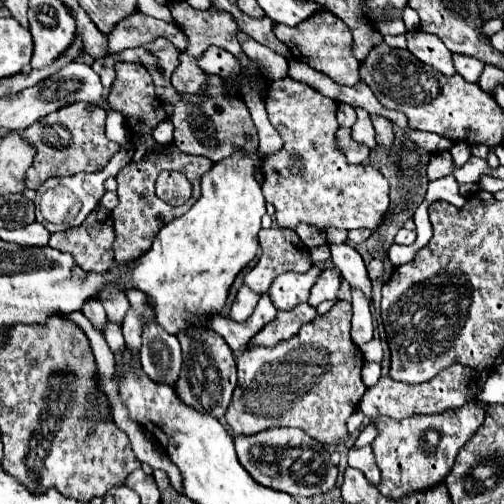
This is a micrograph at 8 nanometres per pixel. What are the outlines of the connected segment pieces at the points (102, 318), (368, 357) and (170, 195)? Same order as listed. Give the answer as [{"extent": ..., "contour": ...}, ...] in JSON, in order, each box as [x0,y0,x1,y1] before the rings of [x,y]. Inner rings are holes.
[{"extent":[82,299,108,333],"contour":[[[96,299],[86,301],[86,305],[82,307],[82,315],[94,325],[94,329],[98,329],[100,333],[104,331],[108,319],[106,319],[106,313],[104,313],[104,307],[100,301],[96,301]]]},{"extent":[360,339,382,363],"contour":[[[378,339],[368,341],[360,351],[364,355],[364,361],[374,361],[374,363],[380,363],[382,361],[382,345],[380,345]]]},{"extent":[156,171,192,205],"contour":[[[162,171],[156,181],[156,195],[168,205],[184,205],[192,197],[192,183],[180,171]]]}]

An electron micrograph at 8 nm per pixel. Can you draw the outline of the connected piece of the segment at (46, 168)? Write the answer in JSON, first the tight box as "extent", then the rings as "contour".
{"extent":[22,101,120,189],"contour":[[[76,101],[76,105],[66,105],[56,113],[44,117],[44,121],[36,121],[22,131],[24,141],[30,141],[36,149],[36,159],[24,177],[26,189],[38,189],[46,179],[60,175],[76,175],[80,171],[100,171],[106,167],[110,157],[120,151],[120,145],[110,141],[104,133],[106,127],[106,111],[96,105],[88,105]]]}

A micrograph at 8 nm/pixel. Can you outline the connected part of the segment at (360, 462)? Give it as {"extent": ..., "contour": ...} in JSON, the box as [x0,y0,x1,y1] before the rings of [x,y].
{"extent":[348,445,380,485],"contour":[[[370,445],[352,447],[350,453],[348,453],[348,465],[354,467],[354,469],[360,469],[368,477],[370,483],[378,485],[378,481],[380,481],[380,469],[376,467],[374,453],[372,453]]]}

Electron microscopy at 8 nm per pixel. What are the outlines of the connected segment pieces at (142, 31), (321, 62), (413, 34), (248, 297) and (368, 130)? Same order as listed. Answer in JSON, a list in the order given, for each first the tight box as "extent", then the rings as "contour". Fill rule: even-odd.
[{"extent":[108,11,188,53],"contour":[[[136,11],[132,13],[132,17],[126,17],[124,21],[120,21],[114,27],[114,31],[108,35],[110,53],[122,53],[124,49],[140,47],[140,45],[152,43],[158,37],[172,41],[172,45],[176,45],[178,49],[184,49],[188,45],[184,33],[180,33],[180,29],[174,23],[166,23]]]},{"extent":[274,13,360,85],"contour":[[[316,13],[310,19],[288,27],[288,25],[276,25],[274,29],[276,37],[290,47],[290,53],[294,55],[296,61],[310,65],[312,69],[328,75],[332,81],[340,85],[356,85],[358,79],[358,67],[360,63],[356,57],[352,57],[352,31],[344,21],[338,17],[332,17],[332,13]]]},{"extent":[406,29,456,77],"contour":[[[414,29],[406,33],[406,39],[408,39],[408,51],[416,55],[422,63],[438,69],[446,77],[452,77],[456,73],[452,63],[452,53],[440,41],[440,37],[428,35],[422,29]]]},{"extent":[230,285,260,321],"contour":[[[242,285],[238,295],[236,295],[236,301],[234,301],[232,309],[230,309],[230,319],[234,319],[234,321],[248,319],[252,315],[252,311],[254,311],[258,299],[260,299],[260,295],[256,291],[248,289],[248,285]]]},{"extent":[352,109,376,151],"contour":[[[356,109],[356,113],[358,113],[358,121],[352,127],[352,139],[358,141],[358,143],[362,143],[362,145],[368,145],[374,151],[376,149],[376,139],[374,139],[370,115],[364,109]]]}]

